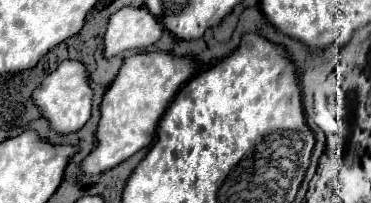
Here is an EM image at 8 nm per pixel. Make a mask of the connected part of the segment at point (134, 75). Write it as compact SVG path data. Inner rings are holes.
M142 52L124 60L116 80L108 86L100 106L100 124L96 130L98 150L94 150L84 162L84 174L102 174L120 162L134 156L138 150L150 146L156 136L156 126L182 84L196 74L198 62L190 56L174 56L170 52Z

